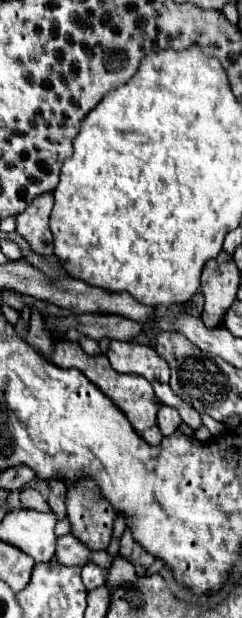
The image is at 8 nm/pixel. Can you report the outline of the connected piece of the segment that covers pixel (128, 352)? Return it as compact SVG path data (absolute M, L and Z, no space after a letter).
M112 340L106 356L116 372L138 374L144 376L148 382L158 380L161 383L169 383L168 362L164 362L164 358L160 358L152 346Z

